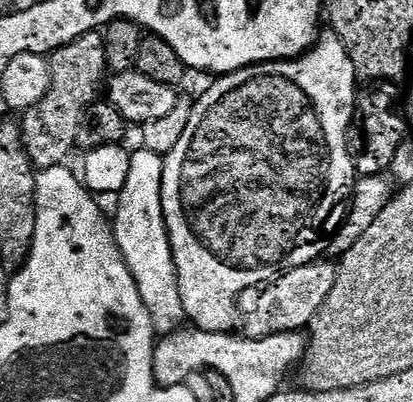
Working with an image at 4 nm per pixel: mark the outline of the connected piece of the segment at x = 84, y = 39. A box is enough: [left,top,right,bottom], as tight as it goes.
[21,32,108,170]

